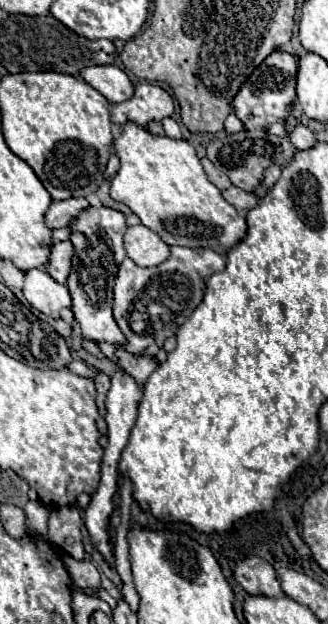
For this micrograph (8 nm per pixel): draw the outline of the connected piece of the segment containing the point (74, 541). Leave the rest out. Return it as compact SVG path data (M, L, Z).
M56 507L50 511L48 519L50 541L56 543L64 553L74 559L84 559L82 545L82 515L76 507Z

